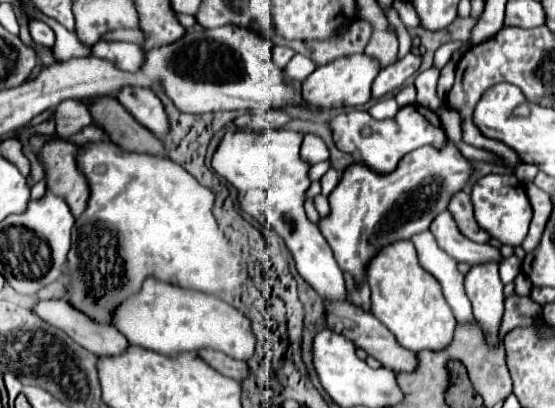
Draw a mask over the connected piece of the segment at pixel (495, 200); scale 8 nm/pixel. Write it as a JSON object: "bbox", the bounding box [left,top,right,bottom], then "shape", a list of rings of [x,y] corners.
{"bbox":[470,175,532,245],"shape":[[[486,175],[472,185],[470,201],[474,207],[474,219],[480,229],[490,233],[492,239],[504,245],[520,245],[528,233],[532,219],[532,207],[528,203],[526,191],[516,175]]]}

